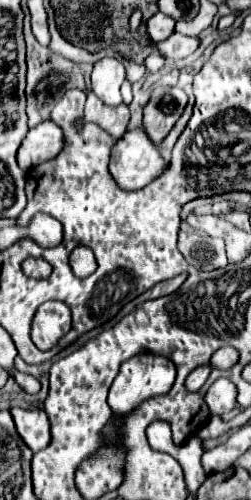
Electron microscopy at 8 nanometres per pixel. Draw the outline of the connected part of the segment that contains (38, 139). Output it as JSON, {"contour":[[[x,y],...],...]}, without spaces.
{"contour":[[[51,120],[41,122],[27,132],[25,140],[19,146],[19,152],[17,152],[19,168],[29,170],[33,166],[39,166],[55,158],[61,148],[63,148],[61,130]]]}

